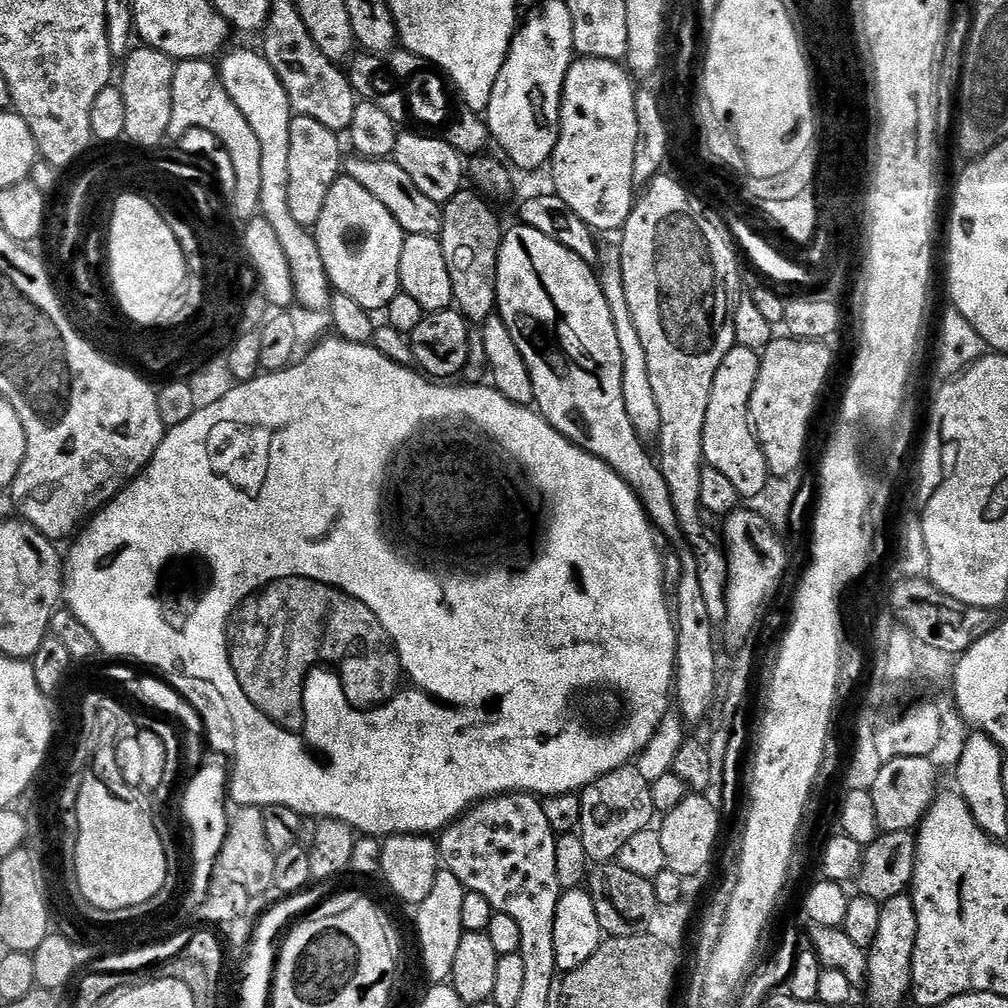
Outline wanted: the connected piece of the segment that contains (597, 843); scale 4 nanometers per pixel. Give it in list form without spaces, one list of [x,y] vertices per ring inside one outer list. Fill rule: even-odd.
[[[632,766],[619,768],[596,779],[581,789],[579,797],[582,812],[578,835],[582,838],[588,860],[595,865],[611,863],[619,857],[627,839],[647,831],[656,818],[651,783]]]

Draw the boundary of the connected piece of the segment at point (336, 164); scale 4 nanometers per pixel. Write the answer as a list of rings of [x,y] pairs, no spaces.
[[[293,115],[290,122],[290,210],[294,213],[294,219],[309,230],[315,229],[318,218],[322,218],[322,206],[326,206],[326,198],[334,182],[342,175],[340,140],[341,137],[326,126],[322,126],[322,122],[314,122],[314,118]]]

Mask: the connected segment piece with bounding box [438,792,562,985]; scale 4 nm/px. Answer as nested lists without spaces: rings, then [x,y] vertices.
[[[527,792],[491,796],[473,804],[438,836],[440,858],[447,872],[454,874],[467,891],[482,894],[493,912],[510,914],[518,922],[522,934],[518,954],[526,966],[526,976],[532,976],[532,984],[549,980],[555,985],[558,980],[554,914],[562,889],[554,866],[556,837],[546,822],[543,803]]]

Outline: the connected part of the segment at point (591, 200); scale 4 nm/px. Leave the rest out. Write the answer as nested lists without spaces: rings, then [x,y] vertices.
[[[589,56],[573,59],[570,70],[566,74],[564,93],[560,103],[560,133],[558,134],[558,142],[554,146],[550,161],[552,184],[556,187],[553,188],[555,195],[560,196],[562,202],[566,202],[568,211],[578,214],[578,218],[582,218],[582,222],[586,222],[593,233],[596,234],[600,234],[600,232],[619,233],[632,213],[634,203],[632,188],[635,189],[637,187],[637,182],[634,178],[634,146],[638,146],[638,114],[635,113],[635,98],[638,95],[638,88],[632,85],[631,79],[633,80],[633,77],[623,63],[614,60],[603,60],[602,58],[590,58]]]

